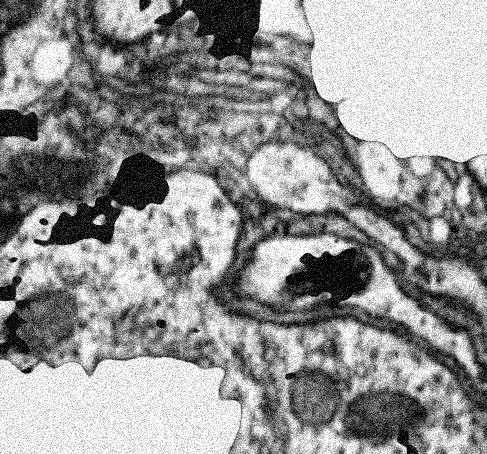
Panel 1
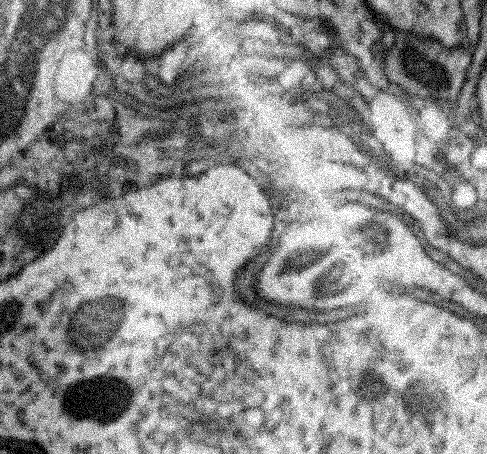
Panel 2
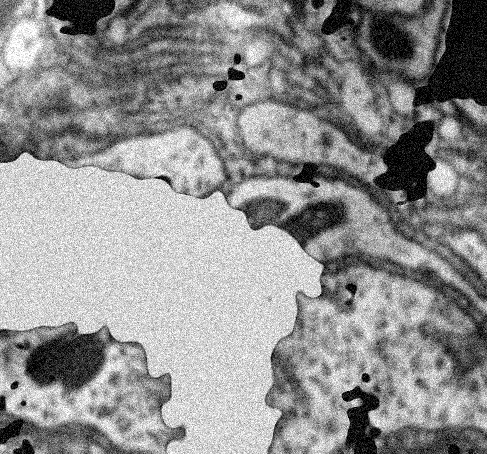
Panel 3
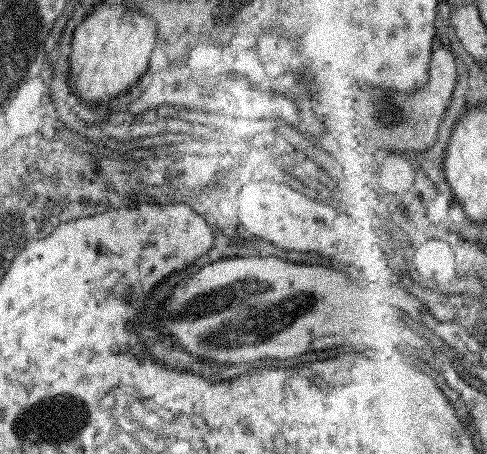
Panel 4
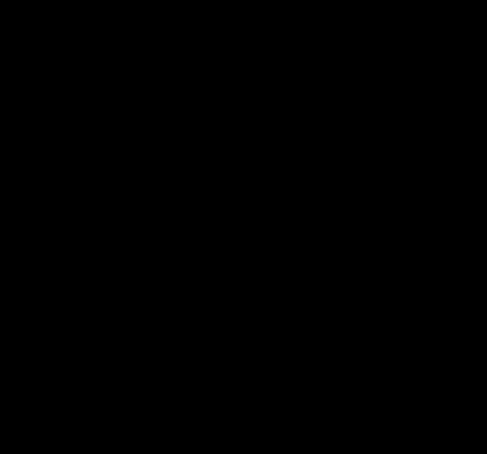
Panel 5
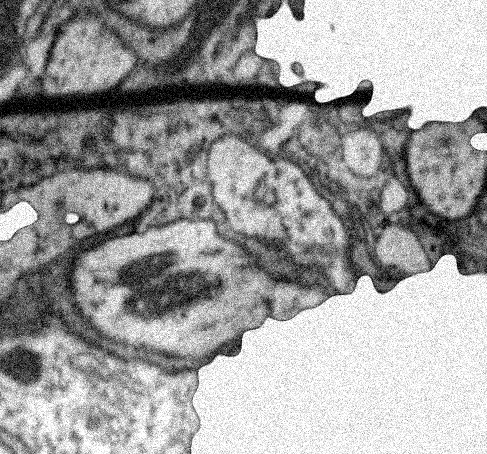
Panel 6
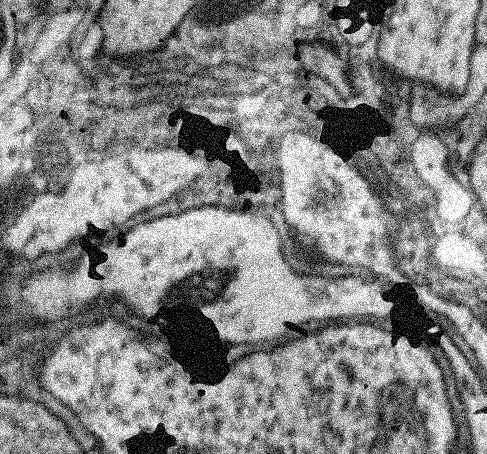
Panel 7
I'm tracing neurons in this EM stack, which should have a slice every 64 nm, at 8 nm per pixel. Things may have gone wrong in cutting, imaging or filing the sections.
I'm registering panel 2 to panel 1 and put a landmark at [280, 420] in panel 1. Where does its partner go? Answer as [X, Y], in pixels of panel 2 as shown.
[334, 413]

